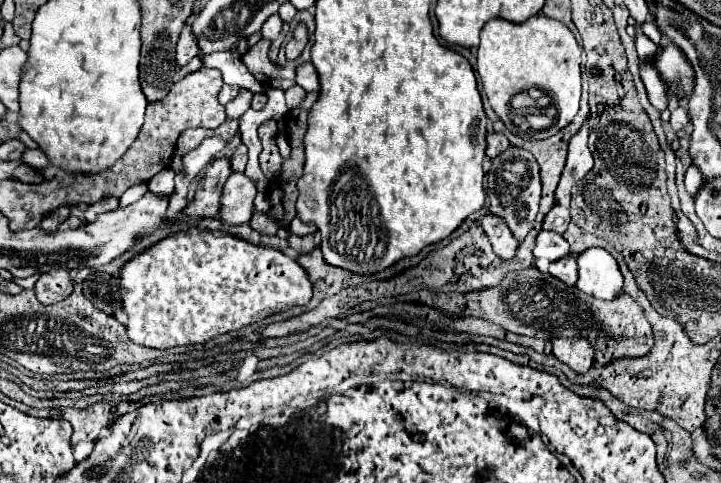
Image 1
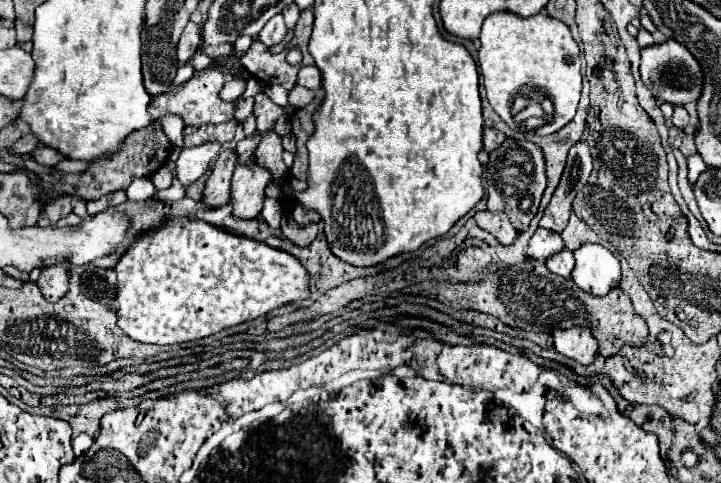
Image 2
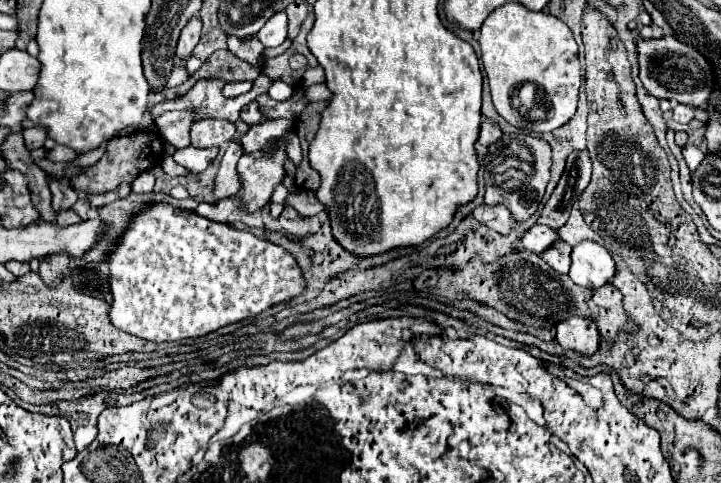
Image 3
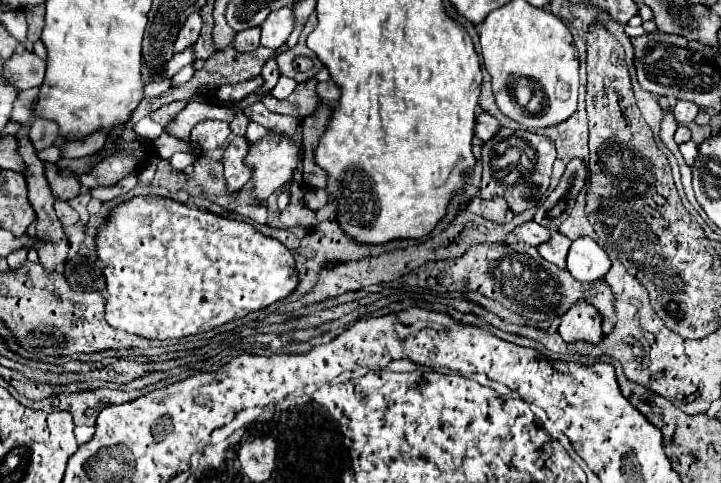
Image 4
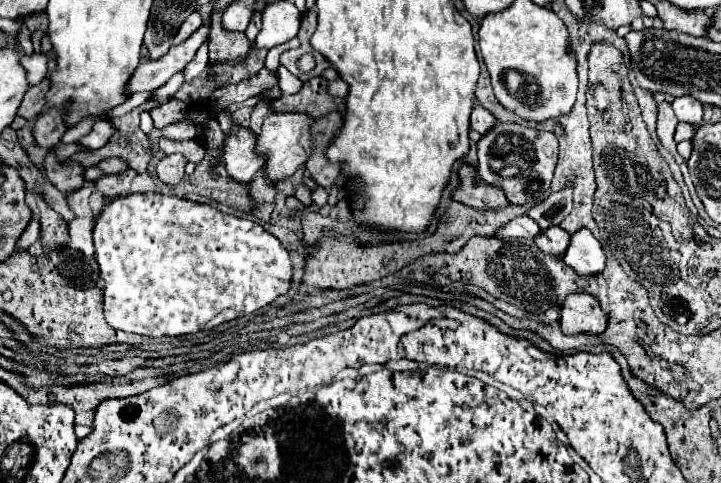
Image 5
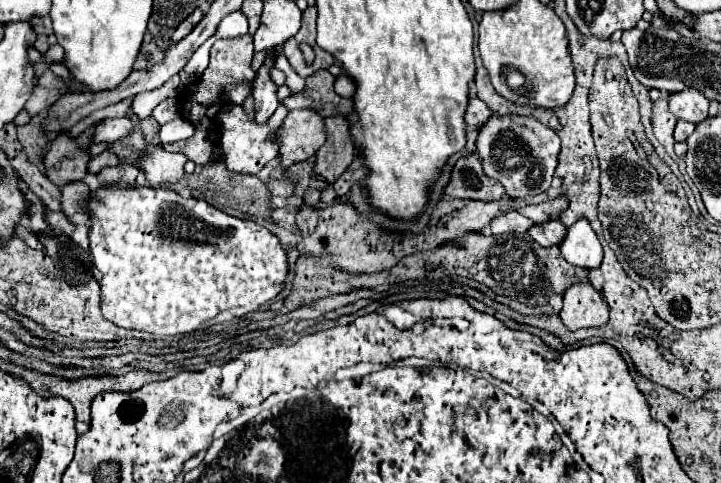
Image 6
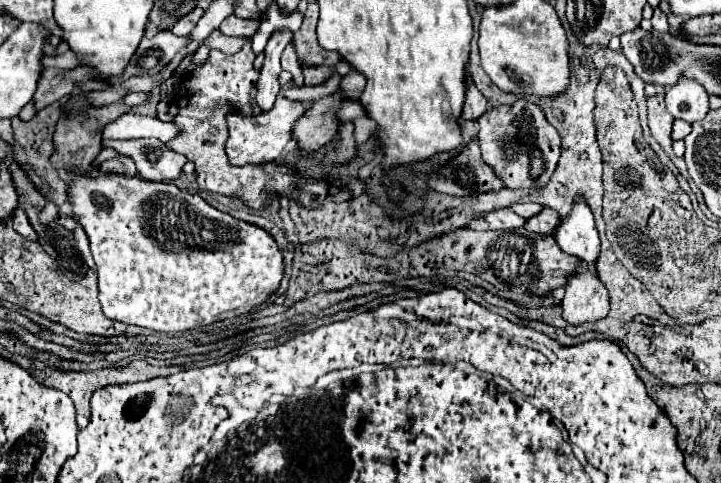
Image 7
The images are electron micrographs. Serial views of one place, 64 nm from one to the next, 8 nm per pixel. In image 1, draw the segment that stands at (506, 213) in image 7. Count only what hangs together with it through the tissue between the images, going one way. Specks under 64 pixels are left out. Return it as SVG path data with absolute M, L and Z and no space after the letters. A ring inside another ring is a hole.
M542 230L536 238L536 248L534 248L536 258L546 258L548 262L556 262L560 258L570 256L570 244L556 232L546 232Z

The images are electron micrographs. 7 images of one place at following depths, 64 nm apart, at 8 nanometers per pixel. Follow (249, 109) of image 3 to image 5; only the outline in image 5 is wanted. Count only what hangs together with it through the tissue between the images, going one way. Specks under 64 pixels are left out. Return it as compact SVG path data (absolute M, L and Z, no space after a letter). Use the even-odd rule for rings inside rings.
M274 112L274 116L268 116L264 120L256 146L260 148L260 152L264 152L264 156L268 156L268 164L264 164L264 176L268 182L272 182L272 184L282 182L282 180L290 178L300 166L304 166L304 162L310 156L310 148L312 148L310 126L312 126L312 118L306 114L298 114L298 112L294 112L294 114L292 112L286 112L286 114Z

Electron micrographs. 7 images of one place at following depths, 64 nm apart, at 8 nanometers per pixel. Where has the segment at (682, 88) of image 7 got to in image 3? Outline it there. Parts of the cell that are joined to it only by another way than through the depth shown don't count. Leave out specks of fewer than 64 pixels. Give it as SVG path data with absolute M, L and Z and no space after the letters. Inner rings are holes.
M678 104L674 108L674 120L680 122L680 124L688 124L692 120L692 114L694 114L694 108L692 106L684 106L684 104Z

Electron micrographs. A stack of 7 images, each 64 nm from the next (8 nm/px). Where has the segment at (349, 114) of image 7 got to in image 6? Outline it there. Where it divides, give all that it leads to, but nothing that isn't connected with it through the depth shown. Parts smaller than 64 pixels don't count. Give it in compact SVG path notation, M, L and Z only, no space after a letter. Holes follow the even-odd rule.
M320 70L306 78L306 88L300 94L292 94L282 100L288 110L294 108L316 108L322 116L348 116L352 112L352 102L338 96L332 88L334 76L328 70Z

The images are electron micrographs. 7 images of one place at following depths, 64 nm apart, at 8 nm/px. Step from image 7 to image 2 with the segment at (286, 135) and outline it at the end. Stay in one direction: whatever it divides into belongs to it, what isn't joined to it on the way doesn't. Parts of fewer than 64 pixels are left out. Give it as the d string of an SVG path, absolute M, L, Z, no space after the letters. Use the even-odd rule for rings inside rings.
M224 150L218 156L218 160L214 162L214 168L204 182L202 204L206 208L220 208L220 206L228 204L228 200L230 200L230 178L234 172L234 162L236 162L236 154L232 150Z

